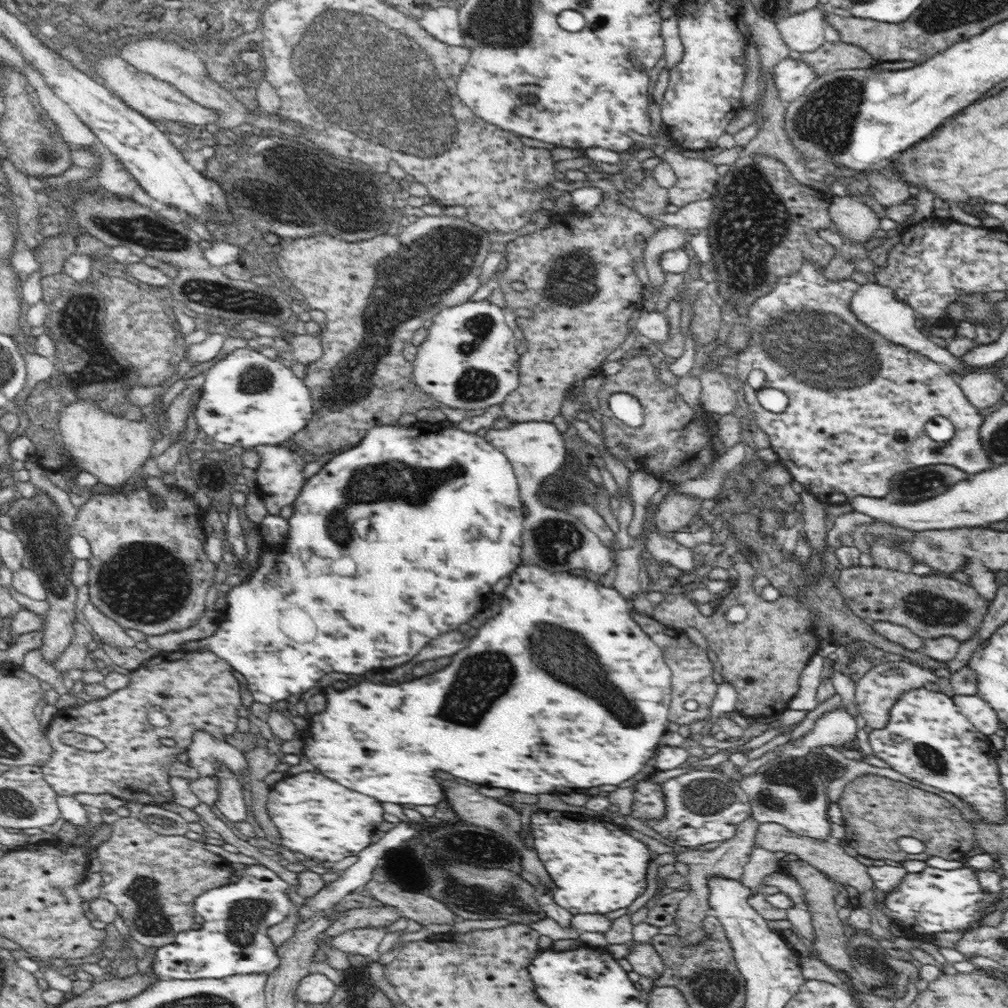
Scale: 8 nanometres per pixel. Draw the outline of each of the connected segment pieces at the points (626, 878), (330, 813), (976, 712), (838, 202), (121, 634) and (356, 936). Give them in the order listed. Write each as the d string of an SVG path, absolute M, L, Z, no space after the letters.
M538 812L530 820L534 846L538 851L540 861L544 863L546 871L555 880L556 890L552 892L554 901L573 916L576 914L608 914L609 912L628 908L647 888L646 869L648 864L656 859L650 857L648 847L641 841L625 833L621 826L612 820L604 818L583 818L577 814L562 814L562 812Z
M306 771L297 775L285 776L282 781L276 782L270 787L270 796L267 800L267 813L272 822L277 826L283 845L296 854L309 856L311 861L338 862L348 856L356 856L360 850L370 846L370 838L376 832L378 826L384 822L384 809L382 803L376 798L368 798L364 794L358 794L354 790L348 790L340 786L338 782L328 780L322 773Z
M954 695L953 701L958 706L958 710L986 736L996 734L1000 728L1001 720L998 713L990 707L988 702L978 695Z
M849 195L832 197L827 214L831 220L829 228L855 246L872 239L874 232L880 228L878 214L870 206L853 200Z
M90 601L85 604L83 613L88 624L92 626L93 635L99 636L104 646L116 648L124 646L127 649L132 648L137 643L124 631L123 626L100 612Z
M362 928L344 932L326 944L331 948L338 949L346 954L364 956L369 963L380 959L379 945L386 935L386 928Z

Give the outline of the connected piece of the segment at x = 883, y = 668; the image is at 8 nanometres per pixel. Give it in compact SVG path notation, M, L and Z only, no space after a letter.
M906 659L884 662L869 669L861 680L855 682L855 703L862 718L866 721L867 727L870 730L884 728L888 724L890 710L892 710L894 702L904 693L923 688L928 682L932 681L933 675L929 669Z

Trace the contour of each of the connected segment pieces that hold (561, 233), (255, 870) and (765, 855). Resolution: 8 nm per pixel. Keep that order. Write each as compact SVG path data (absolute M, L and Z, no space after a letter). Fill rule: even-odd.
M607 195L590 213L578 215L578 212L575 212L575 209L571 209L565 213L553 212L551 222L546 228L536 230L536 232L532 232L532 234L518 236L515 240L507 243L506 251L503 253L503 256L507 258L507 266L501 273L499 279L500 290L503 293L503 298L507 304L506 306L511 308L512 311L514 310L516 314L515 322L523 332L524 338L526 338L527 350L520 355L518 362L518 379L520 379L520 384L518 384L518 388L516 388L514 392L504 399L504 403L502 404L504 416L515 423L551 422L556 416L561 415L563 399L566 397L568 391L574 389L572 384L578 382L578 380L594 377L598 374L597 372L600 372L608 354L613 350L618 349L625 340L625 337L629 332L627 326L628 319L632 315L636 315L641 308L644 300L642 291L644 285L640 283L640 280L636 275L634 262L642 260L647 241L652 238L654 230L655 227L652 225L651 219L638 213L635 209L630 210L626 204L622 204L622 202L618 200L618 197ZM638 236L642 236L645 241L638 242ZM514 280L524 282L525 291L514 290L514 287L512 287L512 282L514 282Z
M258 863L247 865L243 872L238 882L212 888L194 900L194 911L202 916L204 924L198 927L200 930L176 934L175 942L157 950L152 971L158 980L219 979L233 974L269 973L280 966L268 930L296 911L296 904L286 894L289 884Z
M754 847L740 882L753 891L753 896L758 894L764 876L777 873L778 862L775 852L766 847Z

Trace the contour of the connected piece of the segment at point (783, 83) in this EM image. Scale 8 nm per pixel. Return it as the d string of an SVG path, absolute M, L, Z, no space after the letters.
M790 58L778 62L773 67L774 86L778 96L787 104L796 100L817 76L814 69L802 61Z

